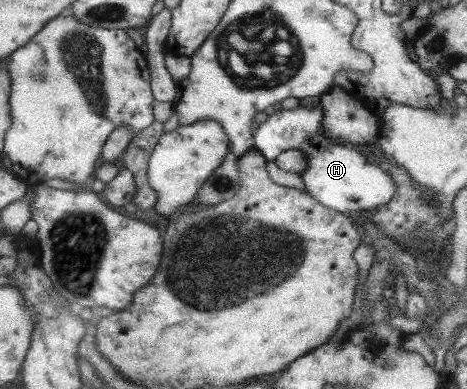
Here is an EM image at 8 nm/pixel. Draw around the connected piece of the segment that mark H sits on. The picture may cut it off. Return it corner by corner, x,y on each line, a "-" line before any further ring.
301,104
294,109
270,110
266,121
256,124
254,129
254,148
267,159
275,161
278,154
287,149
296,148
308,157
304,172
300,173
306,191
318,201
340,213
352,211
364,214
386,205
396,193
396,184
392,176
378,164
369,163
356,146
336,142
322,130
324,112
320,104
306,107

